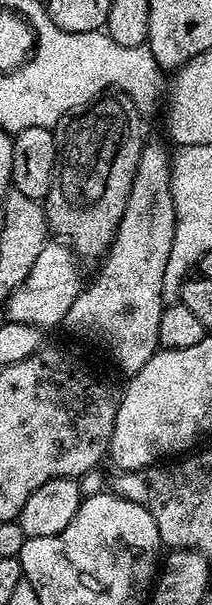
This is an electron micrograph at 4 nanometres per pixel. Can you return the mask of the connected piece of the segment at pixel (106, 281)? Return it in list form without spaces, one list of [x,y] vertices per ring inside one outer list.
[[[147,142],[140,153],[140,161],[136,165],[136,173],[132,181],[132,193],[128,197],[128,205],[124,205],[124,217],[120,217],[118,232],[114,244],[101,260],[102,268],[94,280],[87,282],[78,292],[76,301],[72,301],[72,309],[66,314],[65,330],[74,335],[83,335],[90,343],[103,347],[114,358],[120,370],[132,376],[159,350],[158,333],[162,316],[162,286],[164,285],[164,269],[168,265],[168,257],[172,253],[172,237],[176,229],[176,209],[172,201],[170,188],[171,152],[166,152],[167,144]]]

